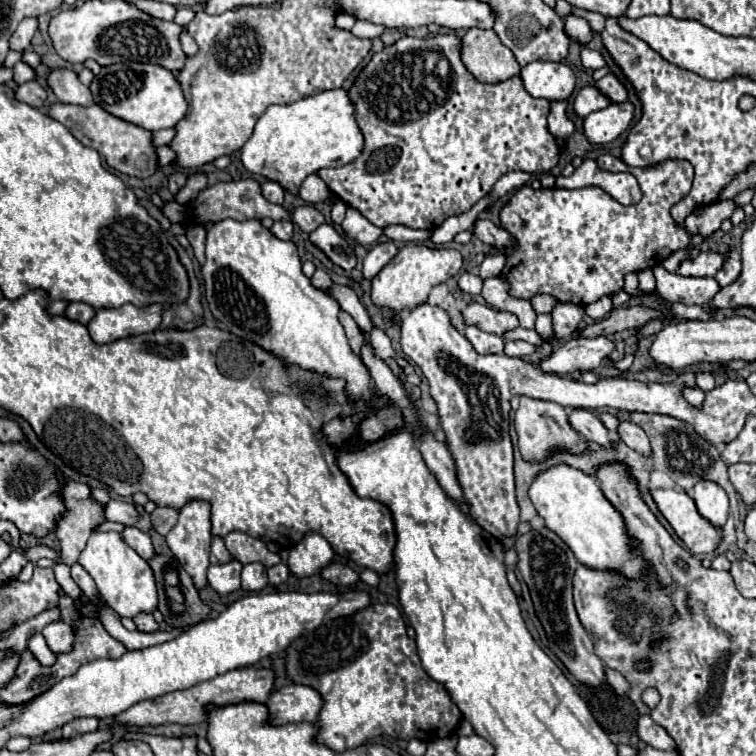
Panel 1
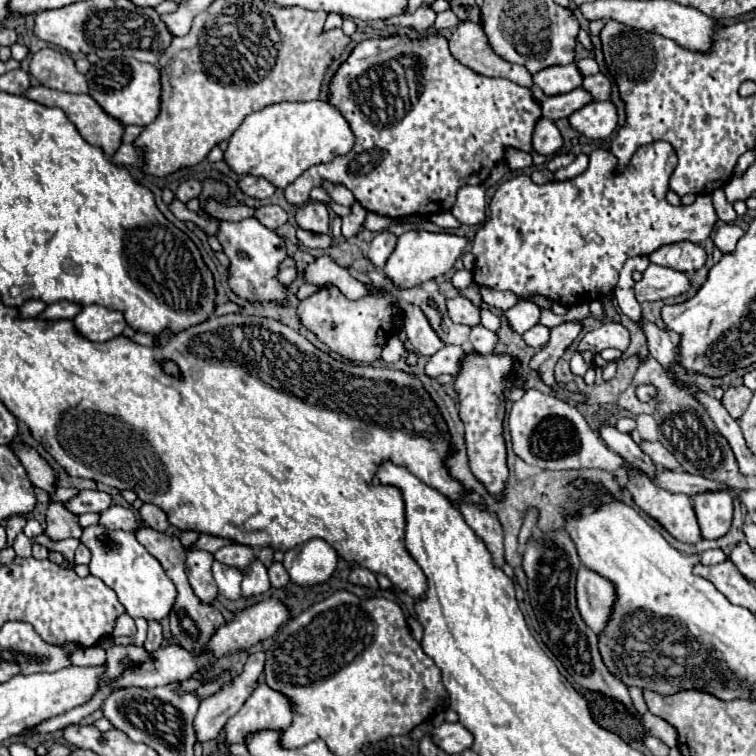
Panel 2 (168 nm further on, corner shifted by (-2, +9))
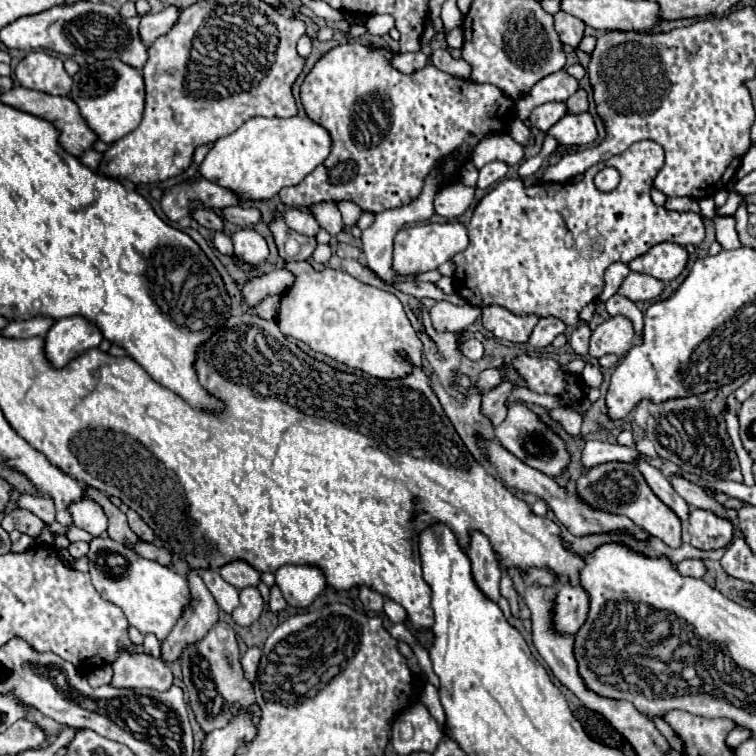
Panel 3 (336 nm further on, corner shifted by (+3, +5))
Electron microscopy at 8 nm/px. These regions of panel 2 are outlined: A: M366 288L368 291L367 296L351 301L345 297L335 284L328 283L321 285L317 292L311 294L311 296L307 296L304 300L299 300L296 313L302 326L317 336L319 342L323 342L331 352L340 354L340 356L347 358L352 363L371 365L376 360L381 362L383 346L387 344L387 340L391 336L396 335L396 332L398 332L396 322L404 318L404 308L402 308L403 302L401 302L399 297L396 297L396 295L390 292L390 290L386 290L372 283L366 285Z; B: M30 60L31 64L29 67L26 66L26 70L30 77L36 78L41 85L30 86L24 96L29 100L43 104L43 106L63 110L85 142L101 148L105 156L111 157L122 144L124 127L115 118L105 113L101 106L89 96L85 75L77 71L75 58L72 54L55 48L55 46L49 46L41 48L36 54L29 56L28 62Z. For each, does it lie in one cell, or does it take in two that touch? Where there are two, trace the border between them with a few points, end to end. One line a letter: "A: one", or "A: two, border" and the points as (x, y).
A: one
B: two, border (41, 85), (63, 91), (87, 93)

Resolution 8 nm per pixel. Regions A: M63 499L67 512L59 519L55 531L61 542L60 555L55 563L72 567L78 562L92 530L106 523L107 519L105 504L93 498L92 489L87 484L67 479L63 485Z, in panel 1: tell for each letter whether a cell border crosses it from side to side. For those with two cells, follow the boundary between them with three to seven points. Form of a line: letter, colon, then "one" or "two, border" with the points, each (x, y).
A: one

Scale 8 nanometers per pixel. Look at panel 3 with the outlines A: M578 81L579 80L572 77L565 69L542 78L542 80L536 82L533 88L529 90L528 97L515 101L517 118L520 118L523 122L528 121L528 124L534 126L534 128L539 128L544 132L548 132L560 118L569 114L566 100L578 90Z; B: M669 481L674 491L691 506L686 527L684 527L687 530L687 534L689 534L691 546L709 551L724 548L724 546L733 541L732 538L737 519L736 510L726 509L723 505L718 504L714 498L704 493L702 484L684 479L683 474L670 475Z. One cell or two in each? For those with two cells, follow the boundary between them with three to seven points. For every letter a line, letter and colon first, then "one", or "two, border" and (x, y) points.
A: two, border (565, 102), (548, 101), (536, 105), (530, 111), (527, 117), (528, 120)
B: two, border (691, 507), (702, 507), (714, 511), (718, 515), (734, 522)

